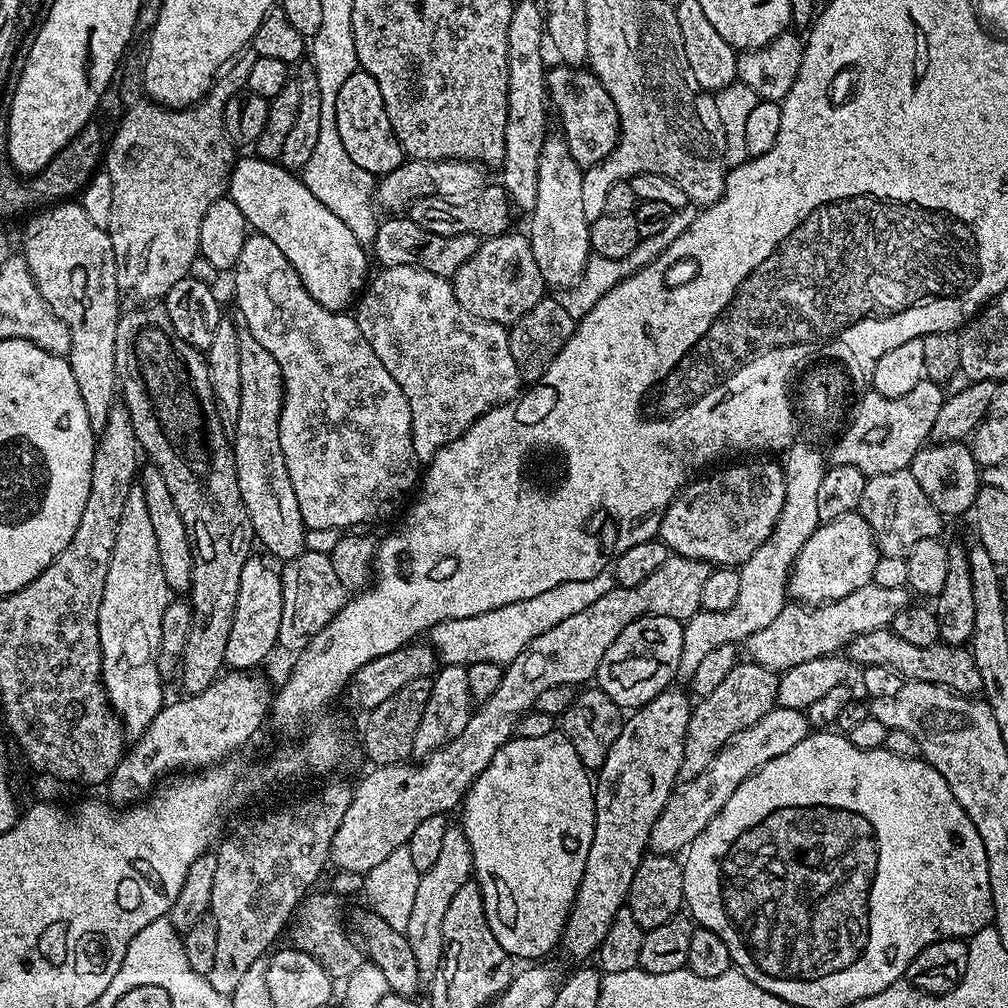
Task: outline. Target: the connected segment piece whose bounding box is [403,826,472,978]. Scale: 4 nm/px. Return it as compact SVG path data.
M449 826L444 835L438 858L430 870L420 873L418 890L415 891L414 906L411 907L410 920L403 932L408 939L410 950L414 952L414 959L418 962L421 977L435 976L436 969L440 967L440 955L444 952L444 939L442 938L442 918L446 918L446 910L454 894L462 890L462 886L469 883L472 876L472 851L470 842L466 838L463 827Z

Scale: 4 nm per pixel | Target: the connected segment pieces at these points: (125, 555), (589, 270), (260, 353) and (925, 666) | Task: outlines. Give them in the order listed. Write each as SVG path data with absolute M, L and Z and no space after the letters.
M133 486L126 498L126 504L122 506L122 518L118 522L118 530L114 538L114 550L110 558L110 566L106 574L106 586L102 590L102 606L98 610L98 638L100 639L100 649L102 650L102 678L104 679L104 693L108 696L108 702L112 705L112 711L120 717L121 724L124 725L124 731L129 737L139 737L140 733L154 722L154 714L164 707L166 697L164 697L165 681L161 680L158 674L158 642L162 638L162 614L170 602L170 589L164 577L160 575L160 559L158 558L158 542L154 538L154 526L150 522L150 510L146 506L144 492L138 486Z
M692 208L673 209L670 218L667 220L667 226L652 236L641 237L639 244L634 246L634 250L630 254L626 254L624 258L610 259L595 254L591 255L584 266L583 274L576 283L559 295L560 304L573 319L579 320L584 317L597 304L597 300L602 294L610 291L618 282L632 275L638 269L652 264L657 257L664 253L673 244L675 238L680 237L689 229L696 213L697 211Z
M247 330L240 334L242 360L242 402L238 402L238 422L230 440L232 459L236 461L236 477L246 514L250 514L253 537L280 562L298 558L305 552L304 519L298 510L298 498L294 498L294 486L290 486L290 474L286 470L286 458L280 441L280 411L284 401L284 379L274 362L274 354L255 340Z
M891 627L870 630L870 634L858 634L847 644L846 656L853 665L860 664L864 668L890 666L898 670L898 674L905 680L930 682L961 694L976 694L982 689L982 674L978 674L978 662L974 662L967 647L943 642L930 646L914 646L892 632Z

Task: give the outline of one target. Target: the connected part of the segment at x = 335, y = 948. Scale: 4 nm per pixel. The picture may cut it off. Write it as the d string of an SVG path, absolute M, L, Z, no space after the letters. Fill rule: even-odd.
M332 892L326 893L325 896L316 895L309 895L306 902L300 904L298 915L291 921L291 947L298 949L299 952L310 954L310 958L318 961L333 981L347 981L348 977L354 974L354 970L358 970L358 966L365 964L366 957L359 943L346 931L342 916L340 920L339 898Z

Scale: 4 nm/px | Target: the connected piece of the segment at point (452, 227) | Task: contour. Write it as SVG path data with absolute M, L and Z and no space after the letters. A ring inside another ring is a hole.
M485 183L484 187L470 194L450 194L449 196L431 196L416 200L407 209L407 219L421 224L426 230L443 236L454 234L474 234L481 238L503 236L513 227L512 212L514 205L508 199L507 192L499 183Z

